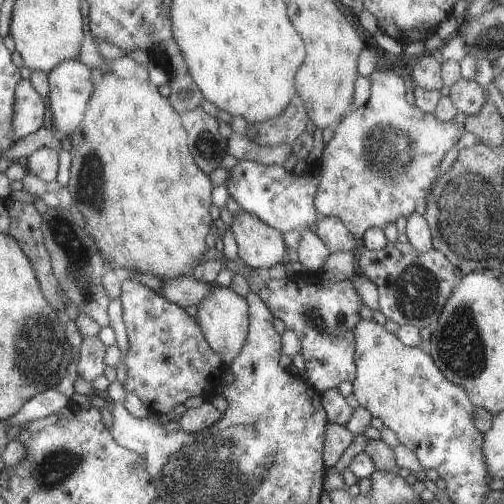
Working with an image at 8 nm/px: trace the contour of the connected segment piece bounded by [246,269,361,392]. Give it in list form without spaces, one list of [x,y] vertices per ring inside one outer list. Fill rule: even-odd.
[[[251,269],[246,282],[249,290],[260,295],[273,316],[283,322],[285,329],[296,334],[309,386],[323,392],[341,381],[352,382],[356,376],[355,329],[361,310],[361,298],[351,279],[341,282],[321,278],[318,272],[299,273],[272,279],[266,269]]]

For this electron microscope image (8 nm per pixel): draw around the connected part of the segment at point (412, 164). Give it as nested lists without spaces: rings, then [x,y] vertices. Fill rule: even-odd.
[[[377,69],[373,71],[368,78],[370,82],[369,97],[363,105],[354,107],[349,114],[345,115],[345,118],[341,119],[341,122],[335,124],[332,128],[334,130],[333,136],[326,144],[324,144],[320,158],[320,170],[323,171],[323,176],[321,176],[319,180],[319,186],[315,196],[317,214],[323,217],[329,215],[336,216],[347,227],[347,230],[354,236],[354,238],[358,240],[361,240],[363,234],[369,228],[377,227],[383,229],[389,222],[393,222],[397,216],[406,218],[407,215],[410,215],[414,211],[413,208],[415,208],[415,202],[417,202],[419,198],[425,198],[429,184],[431,184],[433,178],[437,176],[437,172],[439,172],[437,166],[439,166],[443,154],[457,142],[457,138],[463,134],[464,129],[463,125],[455,126],[453,120],[451,120],[451,126],[449,126],[449,121],[439,122],[439,120],[435,120],[433,113],[417,112],[418,108],[415,105],[411,106],[411,104],[407,104],[405,98],[403,98],[403,94],[405,94],[405,84],[403,84],[401,77],[397,76],[395,73]]]

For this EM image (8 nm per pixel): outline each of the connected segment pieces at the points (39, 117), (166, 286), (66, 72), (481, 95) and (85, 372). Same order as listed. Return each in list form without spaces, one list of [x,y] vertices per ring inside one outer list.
[[[31,78],[23,79],[16,90],[16,113],[14,116],[14,133],[18,138],[37,132],[45,124],[45,100],[37,92]]]
[[[180,276],[161,282],[159,294],[169,302],[177,303],[180,307],[198,306],[200,300],[208,294],[212,287],[216,286],[215,282],[204,283],[192,276]]]
[[[79,60],[62,62],[50,73],[50,110],[52,111],[52,126],[61,137],[71,138],[77,127],[84,121],[89,101],[92,99],[94,88],[91,69]]]
[[[459,77],[450,87],[448,97],[457,112],[472,115],[487,101],[484,90],[472,80]]]
[[[97,335],[85,337],[81,343],[77,374],[90,384],[103,375],[107,368],[108,364],[105,362],[107,347]]]

